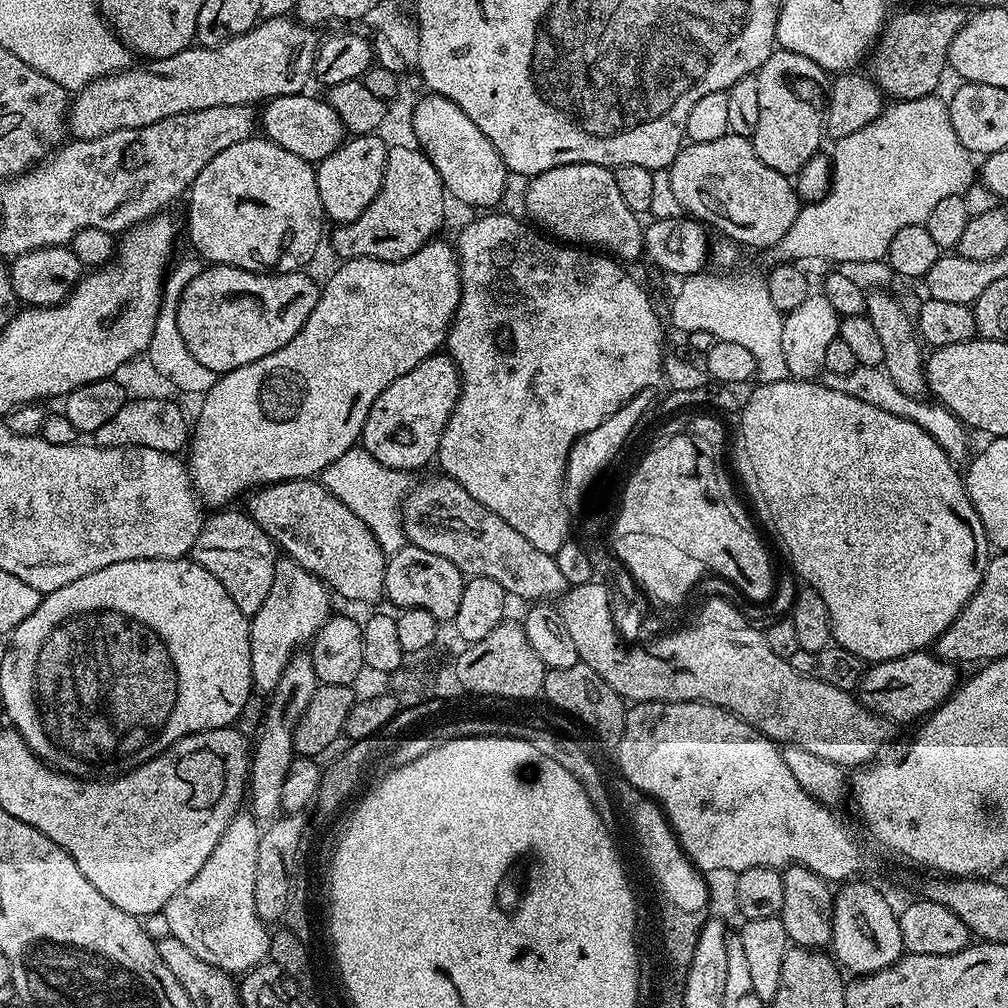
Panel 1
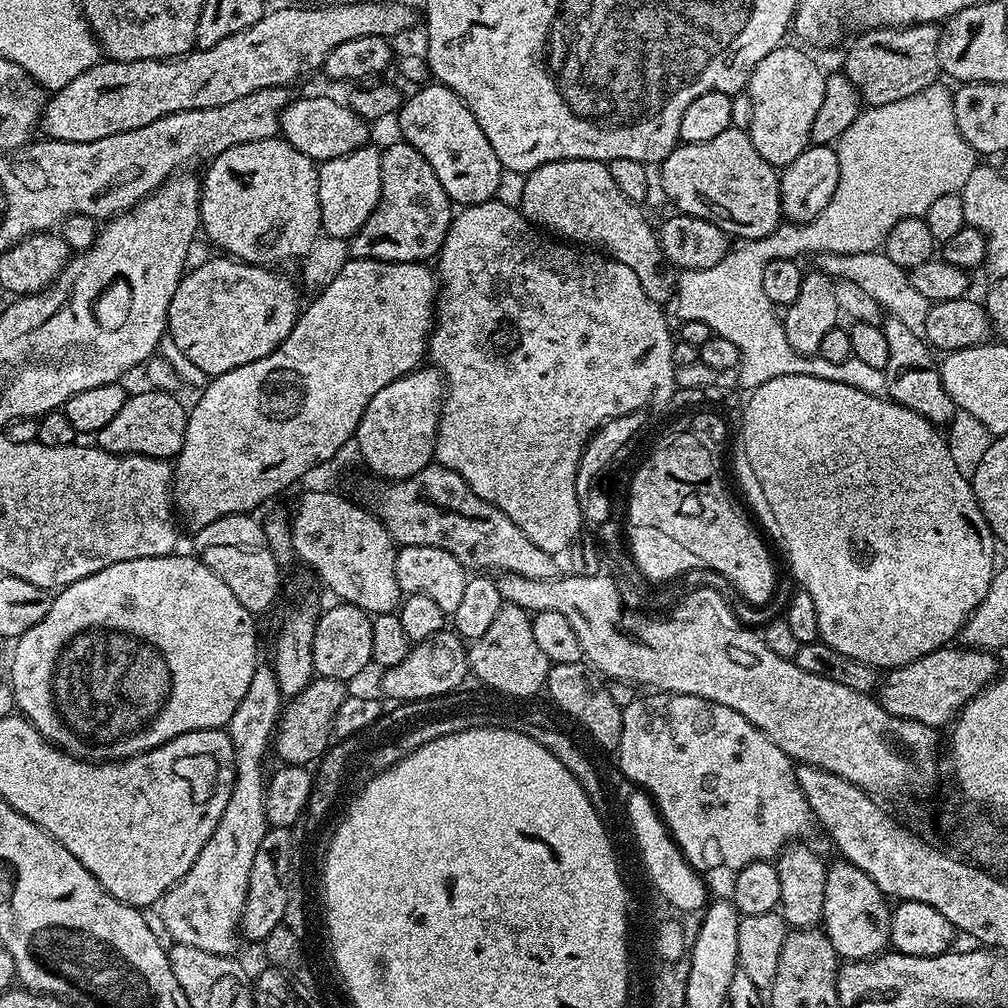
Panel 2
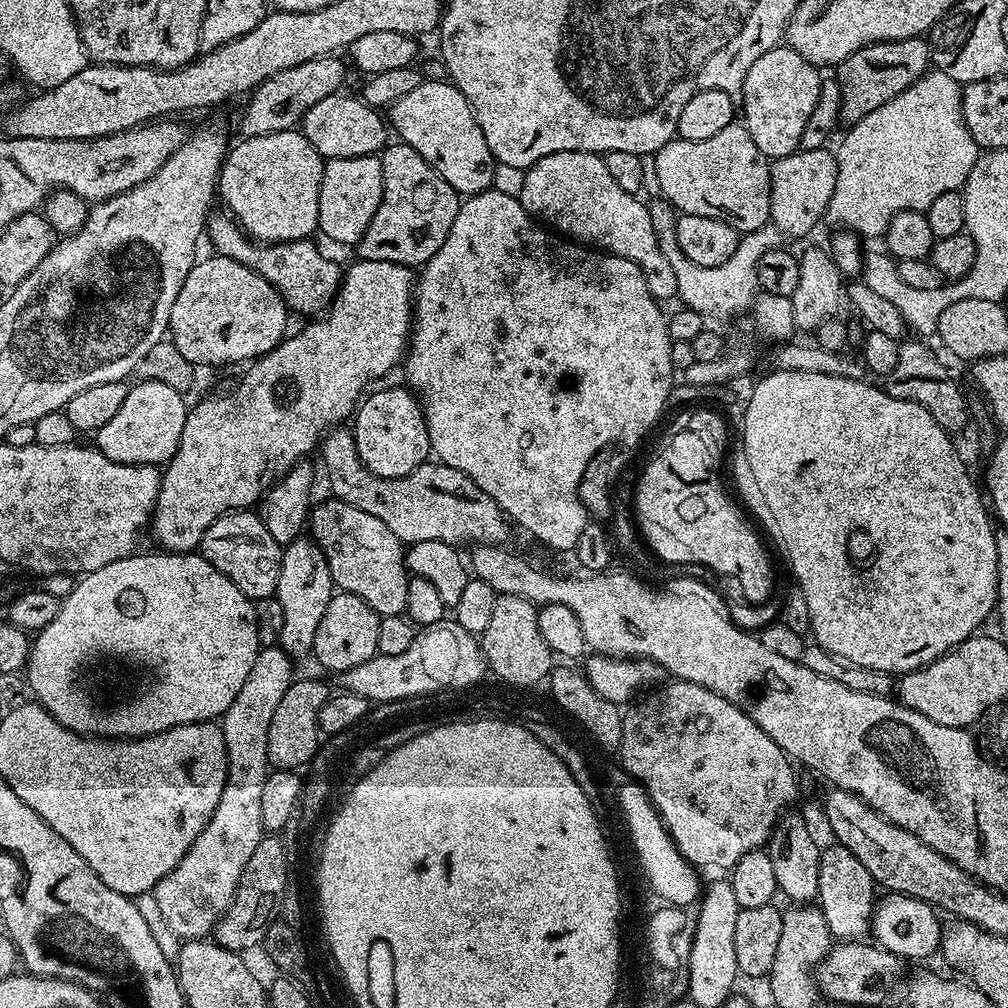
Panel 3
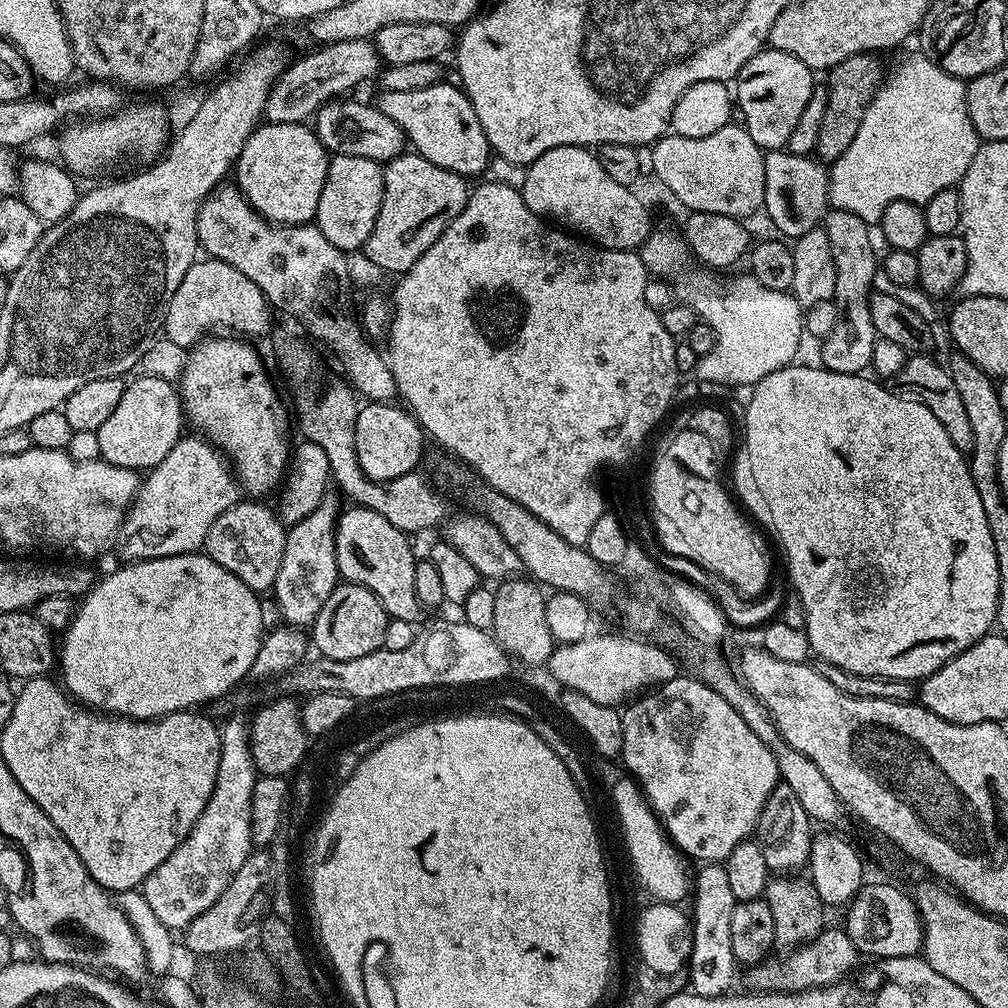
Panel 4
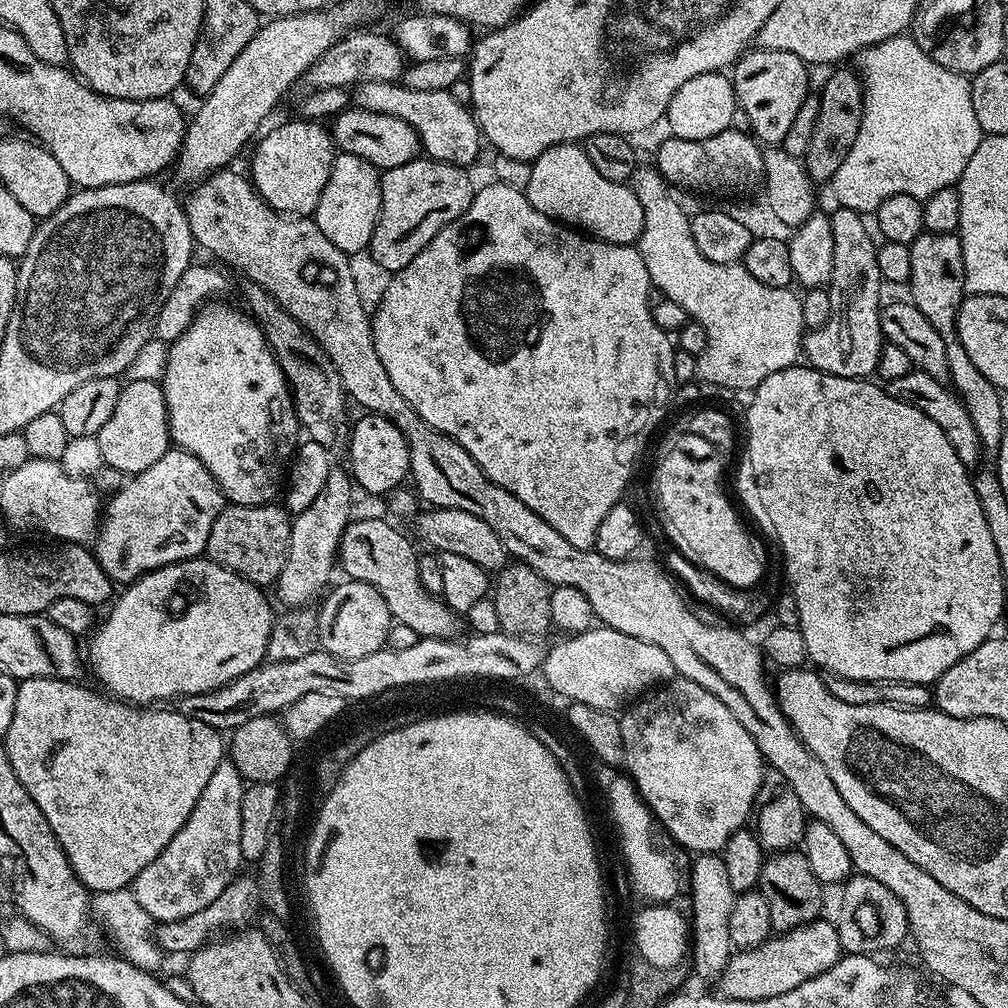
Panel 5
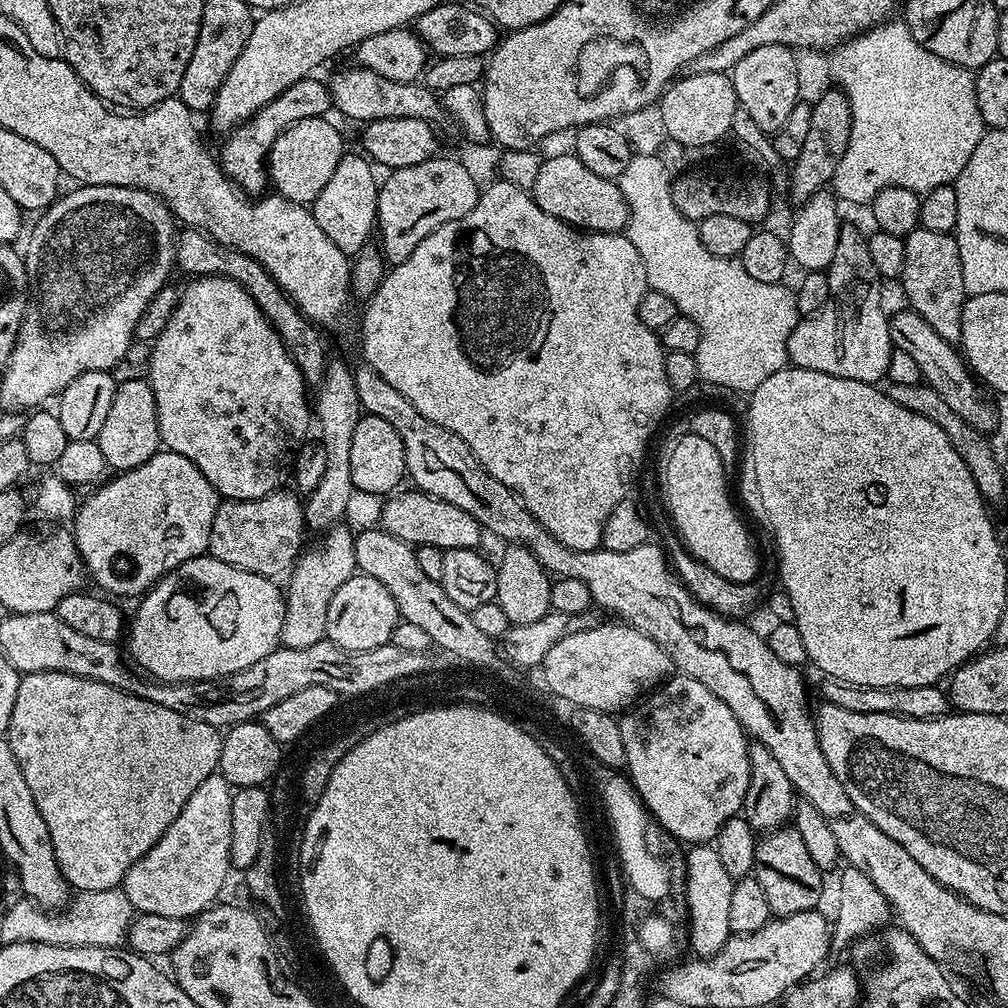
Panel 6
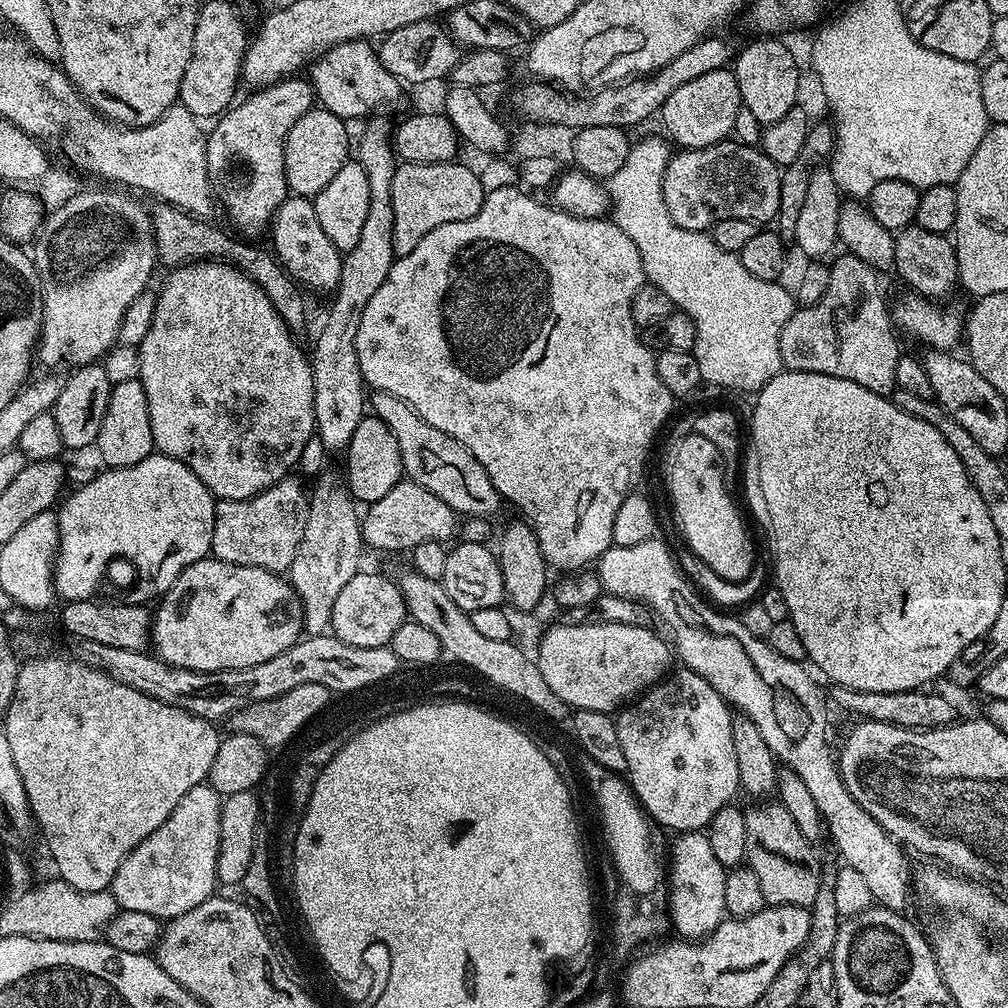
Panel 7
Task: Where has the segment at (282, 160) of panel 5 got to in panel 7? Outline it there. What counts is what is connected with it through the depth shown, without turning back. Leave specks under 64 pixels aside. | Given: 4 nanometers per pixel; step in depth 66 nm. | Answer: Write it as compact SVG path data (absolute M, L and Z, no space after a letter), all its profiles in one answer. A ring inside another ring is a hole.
M323 106L312 107L294 122L284 143L284 169L291 195L315 198L322 186L326 186L326 182L330 182L330 178L334 178L334 174L348 163L348 128L342 118Z

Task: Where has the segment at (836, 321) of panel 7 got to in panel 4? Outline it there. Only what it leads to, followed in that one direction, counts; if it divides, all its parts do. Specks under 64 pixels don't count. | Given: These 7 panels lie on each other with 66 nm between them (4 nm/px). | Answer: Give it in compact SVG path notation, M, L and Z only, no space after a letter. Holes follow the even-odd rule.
M829 209L822 221L824 233L830 243L830 252L835 258L835 306L839 311L838 323L831 334L823 339L823 367L834 373L859 375L871 367L874 342L878 338L870 316L868 299L874 291L876 273L880 260L870 236L871 227L864 219L849 211Z

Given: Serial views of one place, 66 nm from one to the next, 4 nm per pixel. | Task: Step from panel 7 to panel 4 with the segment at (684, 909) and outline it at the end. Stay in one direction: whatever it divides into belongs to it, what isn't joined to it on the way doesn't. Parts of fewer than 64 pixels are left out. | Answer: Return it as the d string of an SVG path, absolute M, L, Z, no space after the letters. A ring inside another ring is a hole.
M708 862L700 873L694 876L696 905L690 909L692 925L692 955L690 961L691 991L699 996L723 996L729 991L732 979L736 976L738 965L734 950L730 946L730 916L738 903L730 890L724 864Z

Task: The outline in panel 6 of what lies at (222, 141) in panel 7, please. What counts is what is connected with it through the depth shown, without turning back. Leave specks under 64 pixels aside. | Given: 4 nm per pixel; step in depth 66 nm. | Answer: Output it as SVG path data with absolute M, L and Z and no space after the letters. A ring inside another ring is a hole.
M311 75L305 80L294 82L294 86L282 90L278 98L271 100L265 108L255 112L252 117L223 137L224 145L221 146L220 152L218 151L218 163L243 192L260 194L269 187L268 155L274 142L290 125L302 118L324 116L327 108L333 107L329 85L316 79L315 75Z

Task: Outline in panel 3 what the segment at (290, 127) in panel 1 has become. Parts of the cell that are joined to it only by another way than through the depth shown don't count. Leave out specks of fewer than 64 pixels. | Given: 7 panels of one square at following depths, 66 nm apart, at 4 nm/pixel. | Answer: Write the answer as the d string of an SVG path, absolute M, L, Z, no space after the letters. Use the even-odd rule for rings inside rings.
M337 94L322 98L322 102L314 102L310 110L306 110L302 121L302 131L318 150L318 154L325 161L338 158L358 158L359 156L375 156L385 147L384 128L386 132L386 120L377 109L365 104L363 99Z

